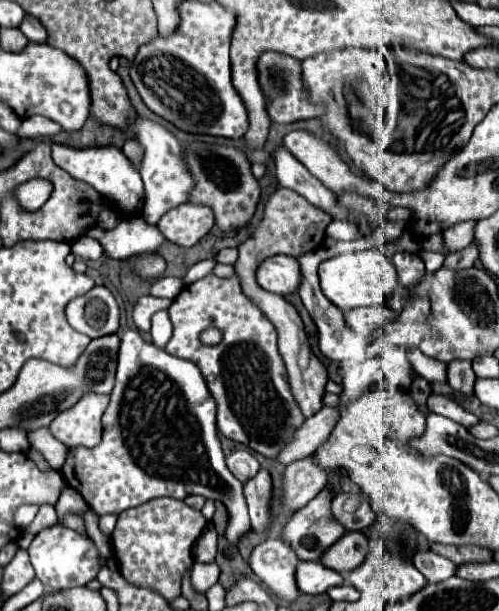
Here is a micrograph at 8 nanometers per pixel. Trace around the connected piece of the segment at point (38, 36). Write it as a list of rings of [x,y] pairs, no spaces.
[[[24,16],[24,20],[20,22],[20,32],[30,40],[30,42],[46,42],[46,28],[40,24],[40,20],[36,20],[34,16]]]

